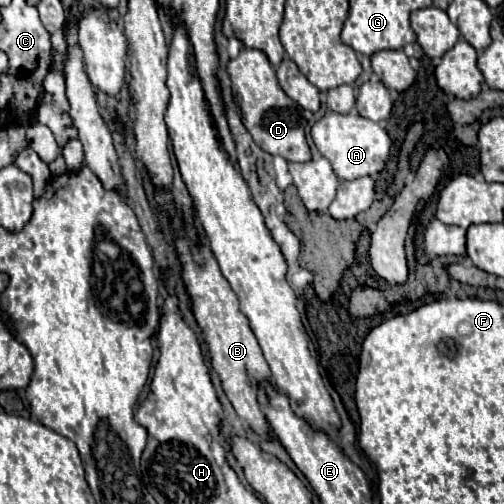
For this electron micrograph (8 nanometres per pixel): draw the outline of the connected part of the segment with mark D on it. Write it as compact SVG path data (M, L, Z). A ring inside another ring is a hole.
M242 48L238 58L228 62L228 74L232 80L232 90L236 96L236 102L242 108L244 114L244 126L252 134L254 142L268 154L278 154L286 158L288 162L308 162L310 148L304 134L302 124L302 110L298 102L286 96L286 92L280 88L276 80L276 72L272 64L268 62L268 56L262 50Z

